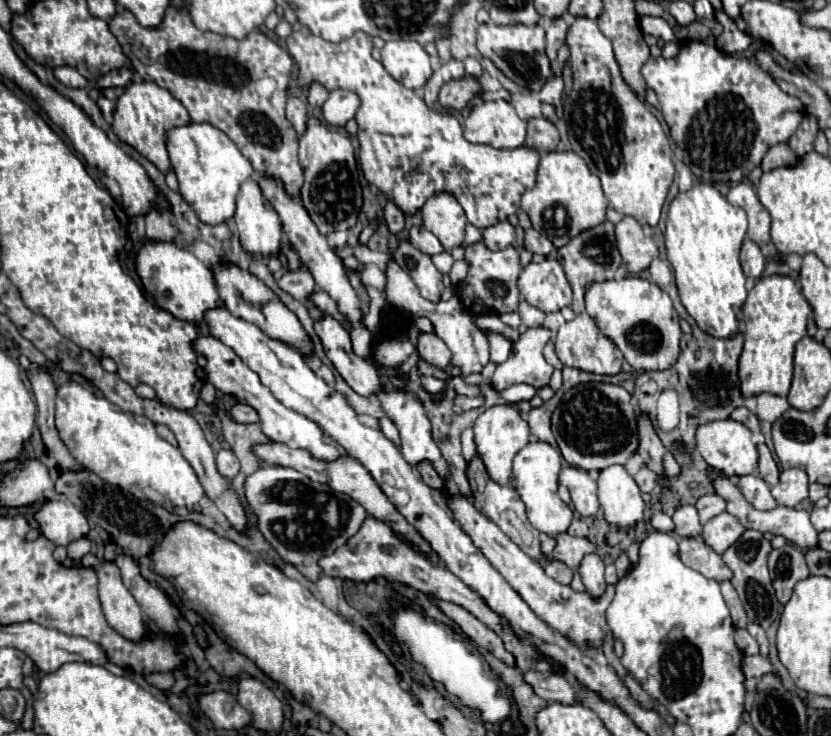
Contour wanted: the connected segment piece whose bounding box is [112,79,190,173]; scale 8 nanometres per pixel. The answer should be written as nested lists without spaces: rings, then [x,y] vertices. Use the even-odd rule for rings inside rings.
[[[136,79],[116,99],[112,129],[120,141],[134,147],[140,155],[152,161],[162,173],[166,173],[170,171],[170,159],[166,151],[166,131],[176,125],[188,125],[188,123],[190,123],[188,111],[166,89],[158,87],[156,83],[146,83],[146,81]]]

